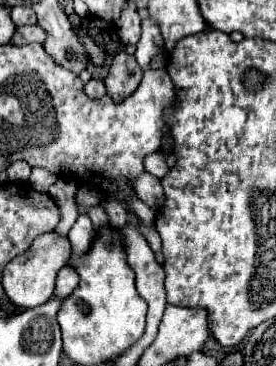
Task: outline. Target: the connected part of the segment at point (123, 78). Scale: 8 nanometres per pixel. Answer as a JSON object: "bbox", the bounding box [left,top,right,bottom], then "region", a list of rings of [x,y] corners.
{"bbox":[105,53,143,103],"region":[[[127,53],[115,55],[115,59],[109,67],[109,75],[105,77],[107,95],[115,103],[121,103],[139,87],[141,75],[143,75],[143,71],[133,55],[127,55]]]}

